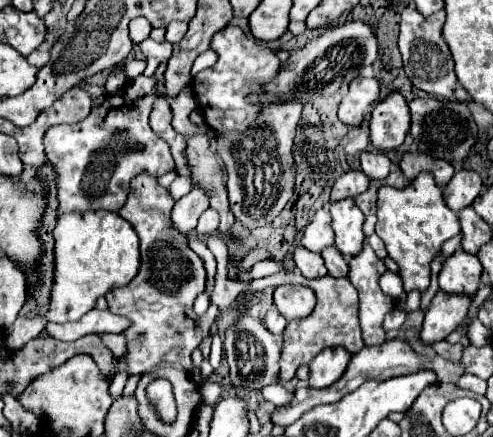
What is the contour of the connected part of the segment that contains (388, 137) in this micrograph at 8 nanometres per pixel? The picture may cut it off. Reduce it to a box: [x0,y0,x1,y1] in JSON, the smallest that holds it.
[370,91,410,149]

